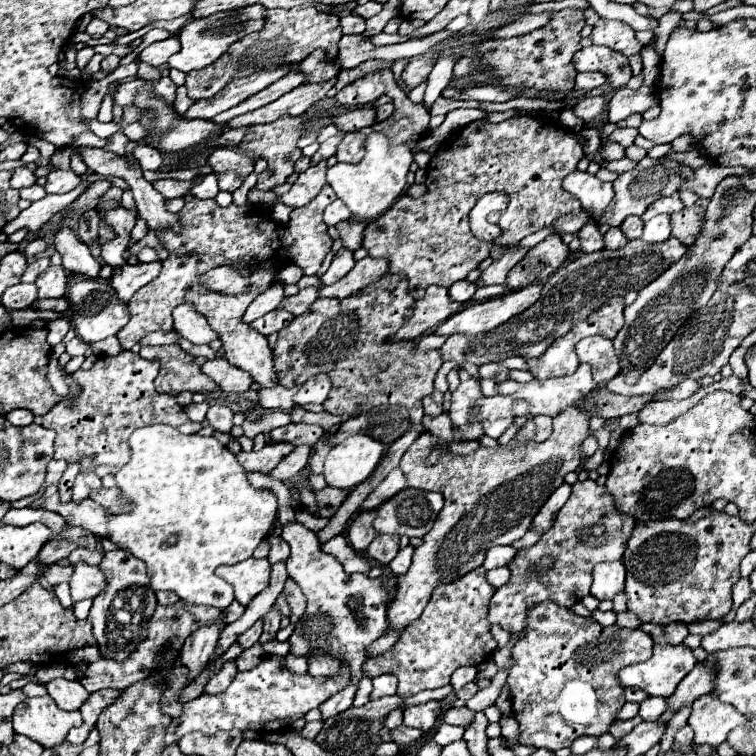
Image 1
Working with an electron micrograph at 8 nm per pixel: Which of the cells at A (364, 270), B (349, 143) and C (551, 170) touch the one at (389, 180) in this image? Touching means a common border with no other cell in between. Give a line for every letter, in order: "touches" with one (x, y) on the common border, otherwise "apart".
A: apart
B: touches (361, 159)
C: touches (387, 209)

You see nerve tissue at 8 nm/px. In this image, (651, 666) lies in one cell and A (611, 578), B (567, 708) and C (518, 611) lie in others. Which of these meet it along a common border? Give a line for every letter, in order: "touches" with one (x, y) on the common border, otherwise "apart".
A: apart
B: touches (630, 664)
C: apart

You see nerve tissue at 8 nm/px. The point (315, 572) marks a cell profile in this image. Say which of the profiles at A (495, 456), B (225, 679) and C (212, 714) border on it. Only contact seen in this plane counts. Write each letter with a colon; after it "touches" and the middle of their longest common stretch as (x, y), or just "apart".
A: touches (386, 611)
B: apart
C: touches (349, 670)

